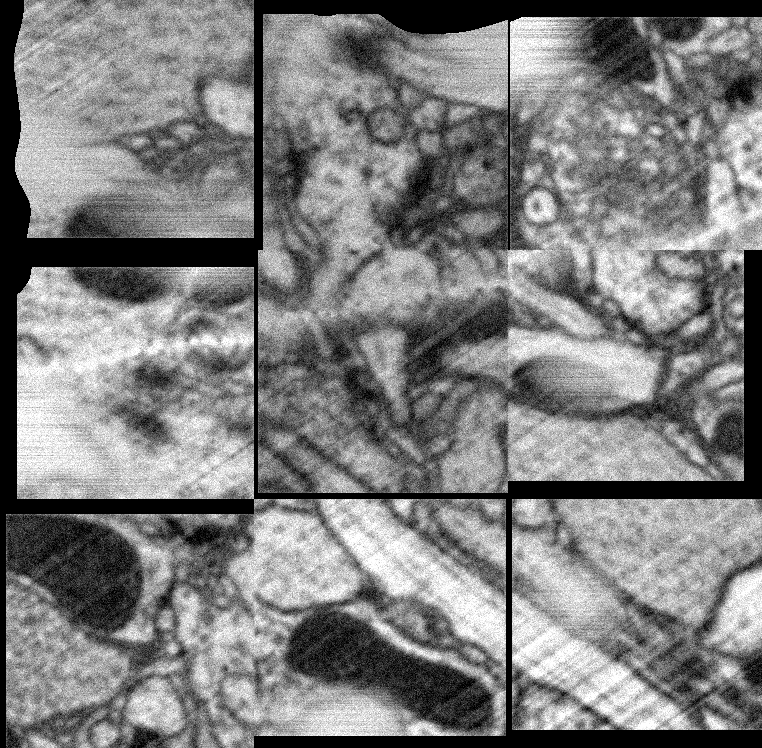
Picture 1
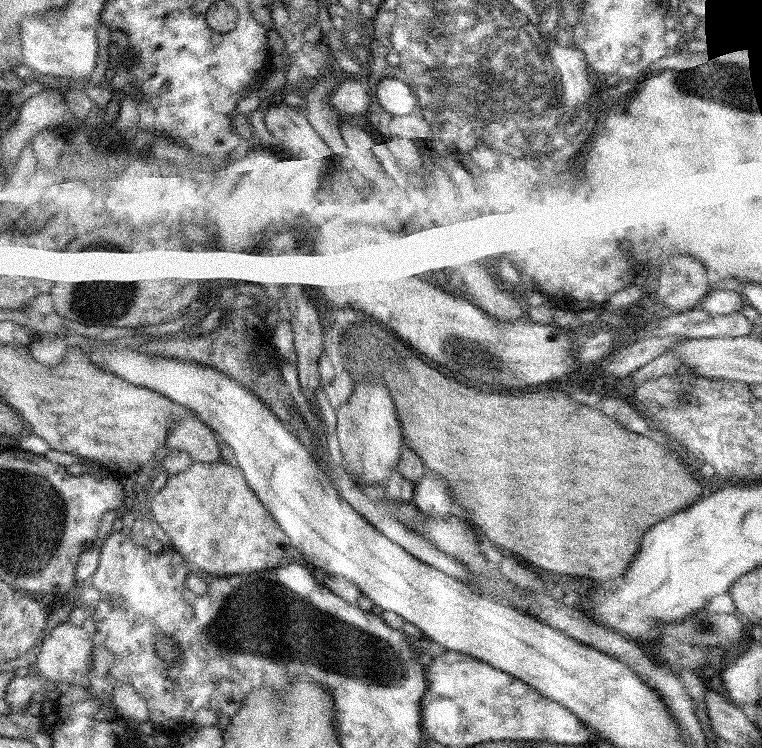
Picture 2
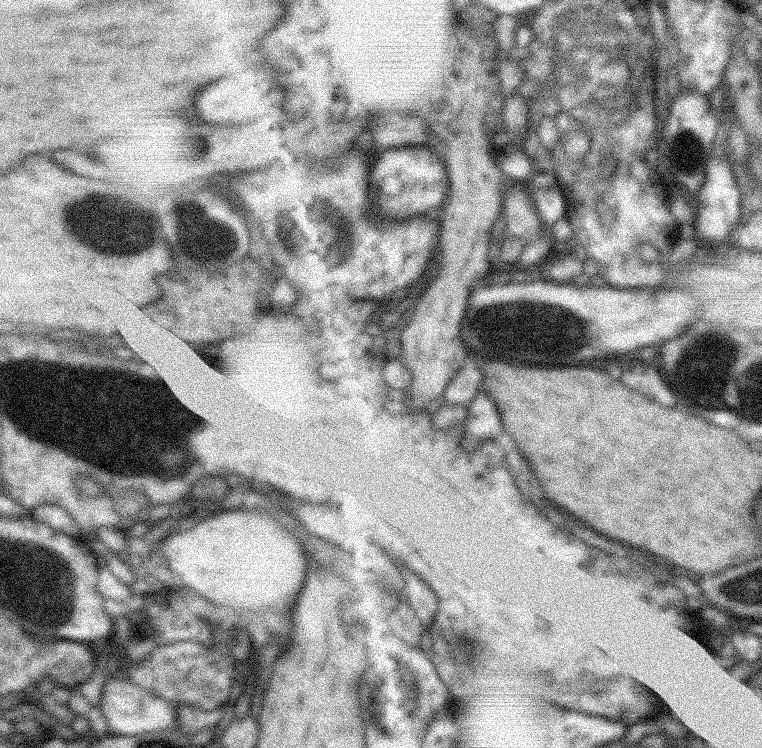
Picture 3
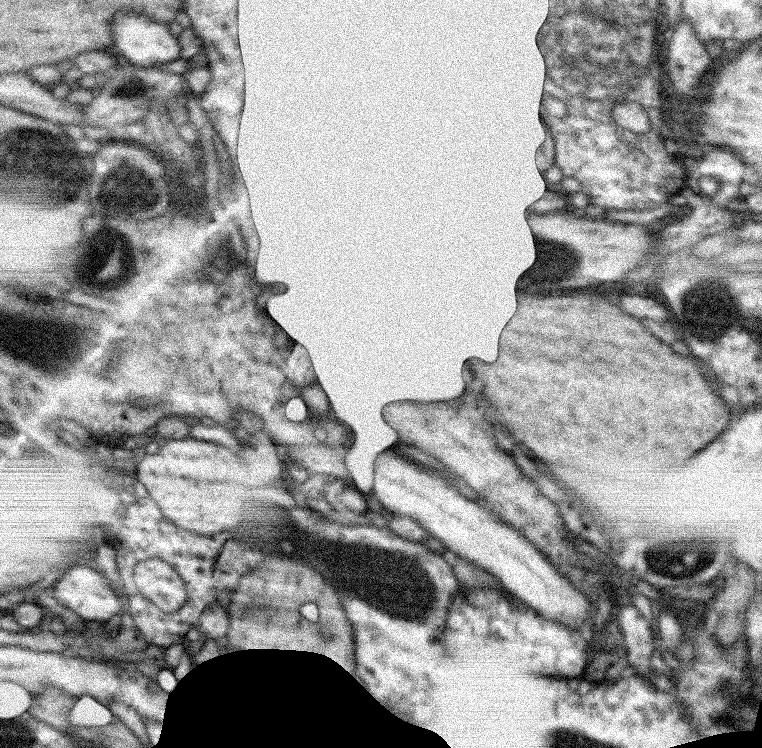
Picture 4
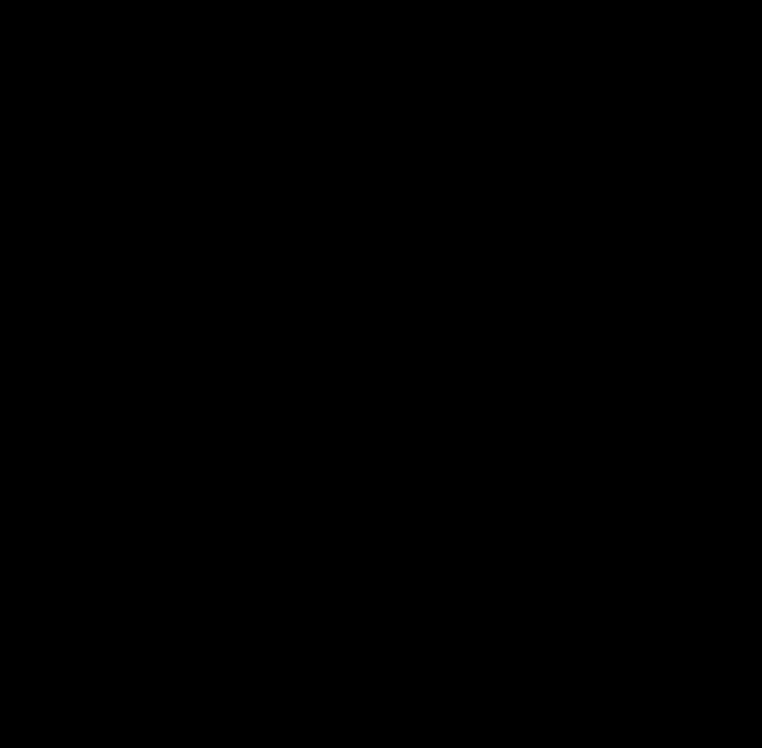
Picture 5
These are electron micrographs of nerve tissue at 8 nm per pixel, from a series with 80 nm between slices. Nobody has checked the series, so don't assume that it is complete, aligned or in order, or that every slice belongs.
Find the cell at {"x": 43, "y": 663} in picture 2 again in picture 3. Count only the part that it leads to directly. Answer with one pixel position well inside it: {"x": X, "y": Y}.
{"x": 129, "y": 711}

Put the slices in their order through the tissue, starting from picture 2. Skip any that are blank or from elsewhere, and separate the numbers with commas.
2, 1, 4, 3

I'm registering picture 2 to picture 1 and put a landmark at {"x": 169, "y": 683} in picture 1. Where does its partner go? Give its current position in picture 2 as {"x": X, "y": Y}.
{"x": 86, "y": 636}

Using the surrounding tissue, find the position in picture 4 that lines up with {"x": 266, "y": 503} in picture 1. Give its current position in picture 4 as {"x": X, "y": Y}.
{"x": 178, "y": 435}

